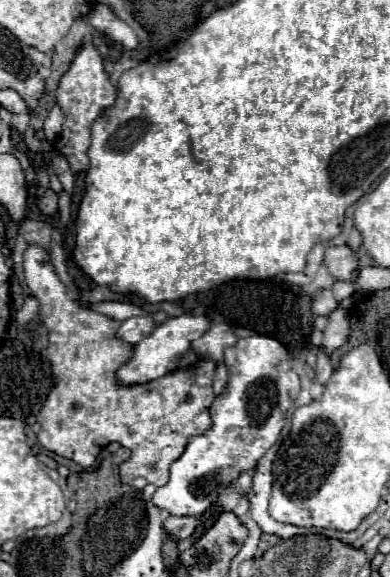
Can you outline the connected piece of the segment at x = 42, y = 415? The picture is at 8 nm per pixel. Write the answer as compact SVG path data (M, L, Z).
M30 245L24 253L24 275L30 293L40 303L40 319L48 329L48 349L44 359L50 363L54 381L54 387L38 413L38 423L42 427L38 433L38 443L60 457L72 459L80 467L92 467L98 459L100 449L116 441L122 447L130 449L130 459L119 467L120 480L124 485L130 485L136 477L144 477L156 487L166 485L168 465L184 453L192 435L204 435L206 429L212 425L210 405L216 399L216 395L212 393L212 377L216 363L212 359L200 359L188 369L174 369L166 377L142 385L122 385L116 379L116 371L130 361L134 345L116 337L120 321L110 319L92 309L82 309L72 297L68 297L66 287L54 273L50 255L38 245Z

